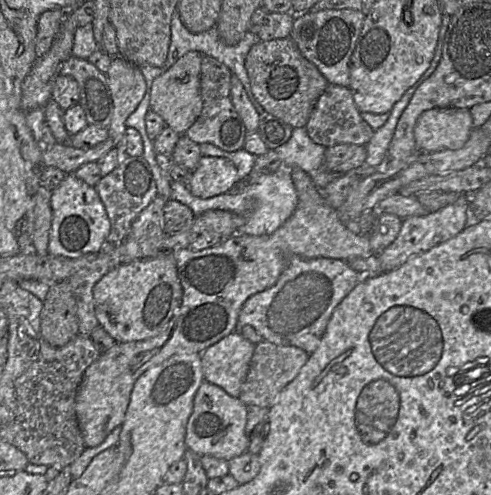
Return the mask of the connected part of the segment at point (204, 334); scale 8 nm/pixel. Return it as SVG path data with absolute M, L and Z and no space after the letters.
M300 168L291 169L291 179L298 195L298 205L292 215L272 234L263 236L233 235L223 243L203 249L174 250L178 277L183 289L180 306L174 312L164 330L155 337L133 342L115 344L101 353L85 371L78 387L74 409L79 428L87 447L100 445L106 437L124 422L136 380L148 369L162 363L174 354L203 353L236 329L238 316L245 301L252 295L272 287L286 266L289 255L304 258L334 258L350 260L355 257L367 258L373 255L368 236L355 234L346 228L337 210L328 204L313 184L310 176Z

